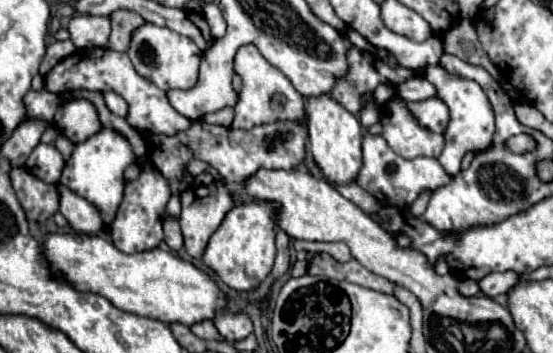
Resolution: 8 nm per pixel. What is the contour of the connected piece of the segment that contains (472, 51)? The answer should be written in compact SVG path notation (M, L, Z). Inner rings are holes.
M459 20L445 36L443 36L443 46L447 54L453 54L469 64L483 66L493 78L499 78L501 72L499 68L489 60L487 52L483 50L477 32L473 28L471 20Z

